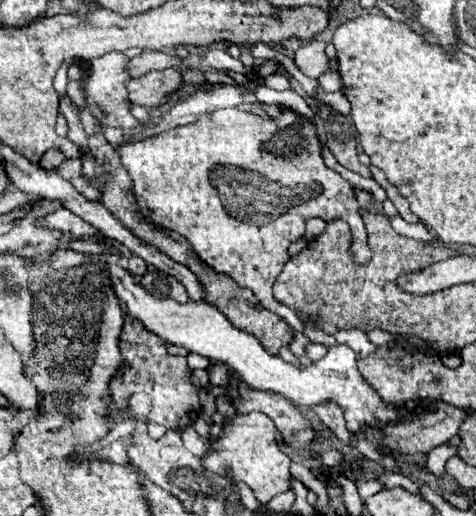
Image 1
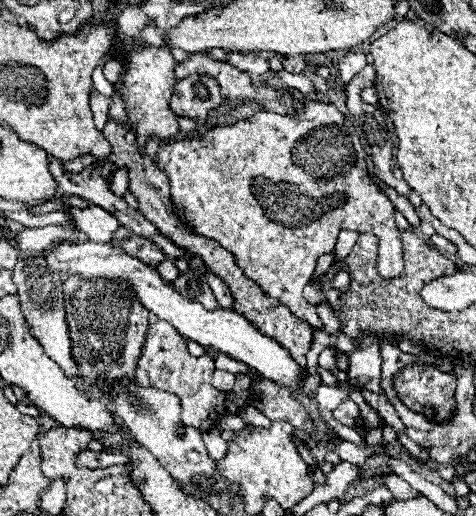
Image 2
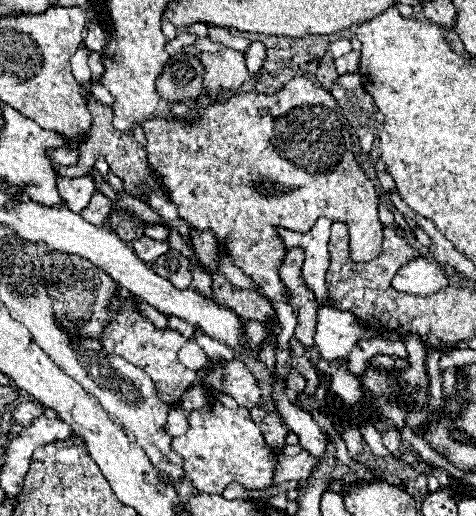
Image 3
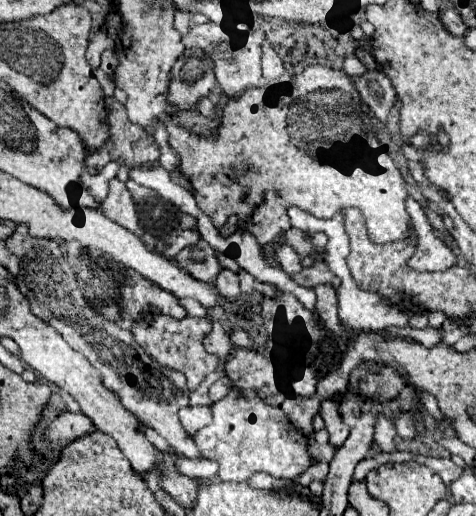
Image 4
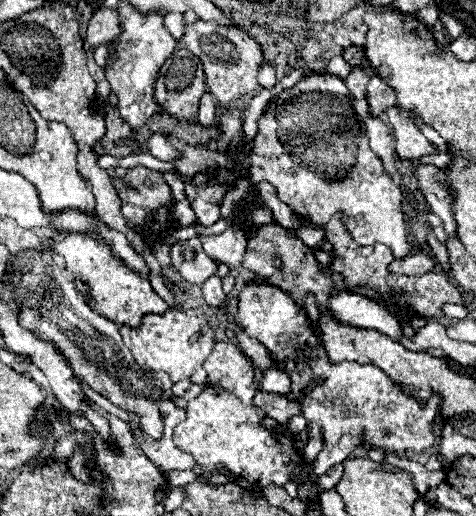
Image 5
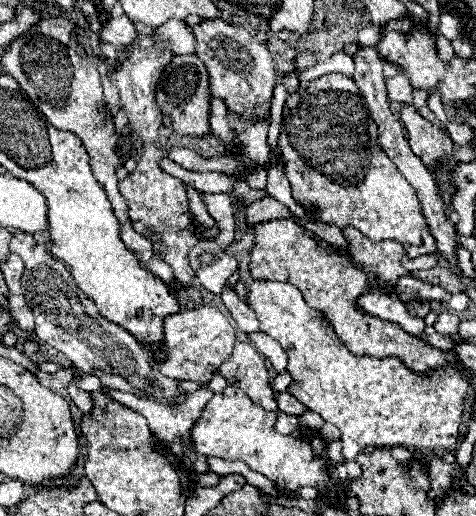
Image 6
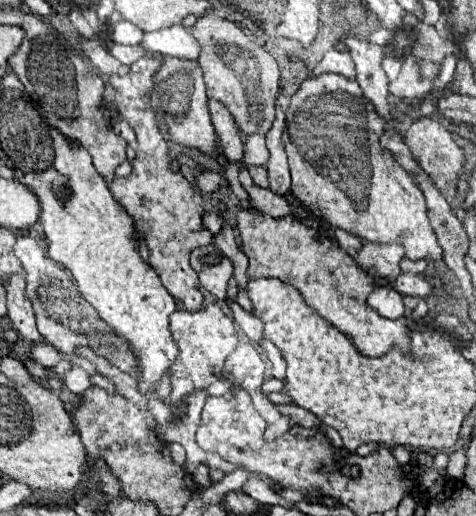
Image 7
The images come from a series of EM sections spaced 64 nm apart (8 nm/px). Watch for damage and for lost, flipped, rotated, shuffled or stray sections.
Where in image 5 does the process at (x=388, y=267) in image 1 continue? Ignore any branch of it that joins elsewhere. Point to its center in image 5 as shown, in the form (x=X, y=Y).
(x=366, y=269)

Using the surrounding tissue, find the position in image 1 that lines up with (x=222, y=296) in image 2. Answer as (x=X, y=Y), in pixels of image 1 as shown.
(x=193, y=293)

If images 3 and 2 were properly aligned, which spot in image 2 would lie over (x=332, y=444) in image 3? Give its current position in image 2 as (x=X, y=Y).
(x=368, y=459)

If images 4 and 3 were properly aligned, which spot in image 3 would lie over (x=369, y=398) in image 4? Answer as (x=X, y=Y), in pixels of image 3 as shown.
(x=342, y=414)

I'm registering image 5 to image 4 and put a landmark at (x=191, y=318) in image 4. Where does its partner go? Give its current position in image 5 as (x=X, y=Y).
(x=175, y=315)

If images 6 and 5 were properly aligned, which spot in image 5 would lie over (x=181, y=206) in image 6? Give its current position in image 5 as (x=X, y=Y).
(x=169, y=203)

